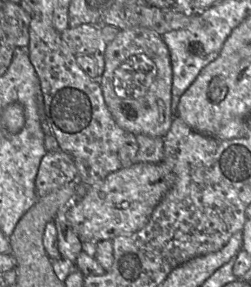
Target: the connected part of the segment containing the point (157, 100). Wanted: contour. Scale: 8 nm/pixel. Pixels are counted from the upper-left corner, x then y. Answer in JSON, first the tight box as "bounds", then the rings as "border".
{"bounds":[99,29,175,138],"border":[[[150,29],[122,30],[104,53],[104,71],[99,78],[105,103],[116,123],[127,133],[164,138],[175,113],[172,111],[172,66],[162,36]]]}

